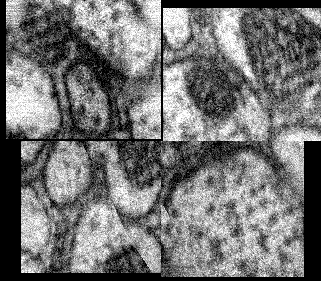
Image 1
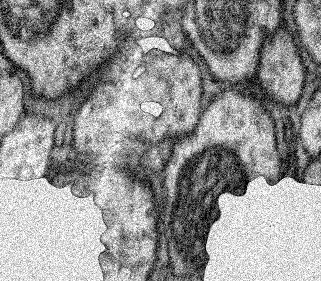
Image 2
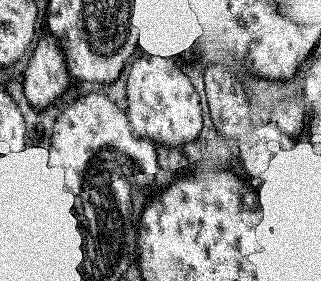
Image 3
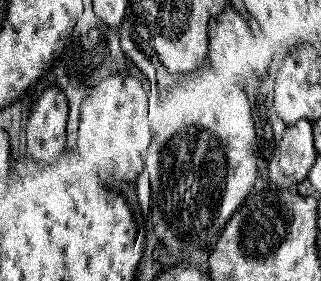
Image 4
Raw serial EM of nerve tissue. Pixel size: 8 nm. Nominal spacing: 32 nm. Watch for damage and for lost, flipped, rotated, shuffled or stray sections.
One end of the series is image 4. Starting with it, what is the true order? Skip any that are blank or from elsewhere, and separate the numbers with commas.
4, 1, 2, 3

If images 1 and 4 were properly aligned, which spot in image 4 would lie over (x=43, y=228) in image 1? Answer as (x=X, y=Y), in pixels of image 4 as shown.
(x=281, y=98)

